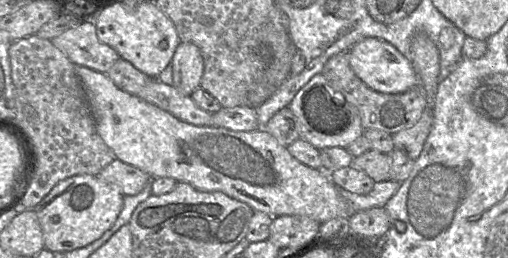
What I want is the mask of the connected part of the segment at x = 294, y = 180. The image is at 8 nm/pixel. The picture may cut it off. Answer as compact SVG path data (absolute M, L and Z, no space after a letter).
M76 66L77 75L83 86L98 134L114 152L116 159L147 173L152 179L173 178L178 183L188 183L204 192L222 192L242 201L254 209L274 217L304 215L319 223L330 219L350 218L355 212L343 198L329 174L313 169L296 160L271 134L258 129L252 132L231 131L215 126L195 126L150 104L136 95L121 90L105 73L85 66Z

